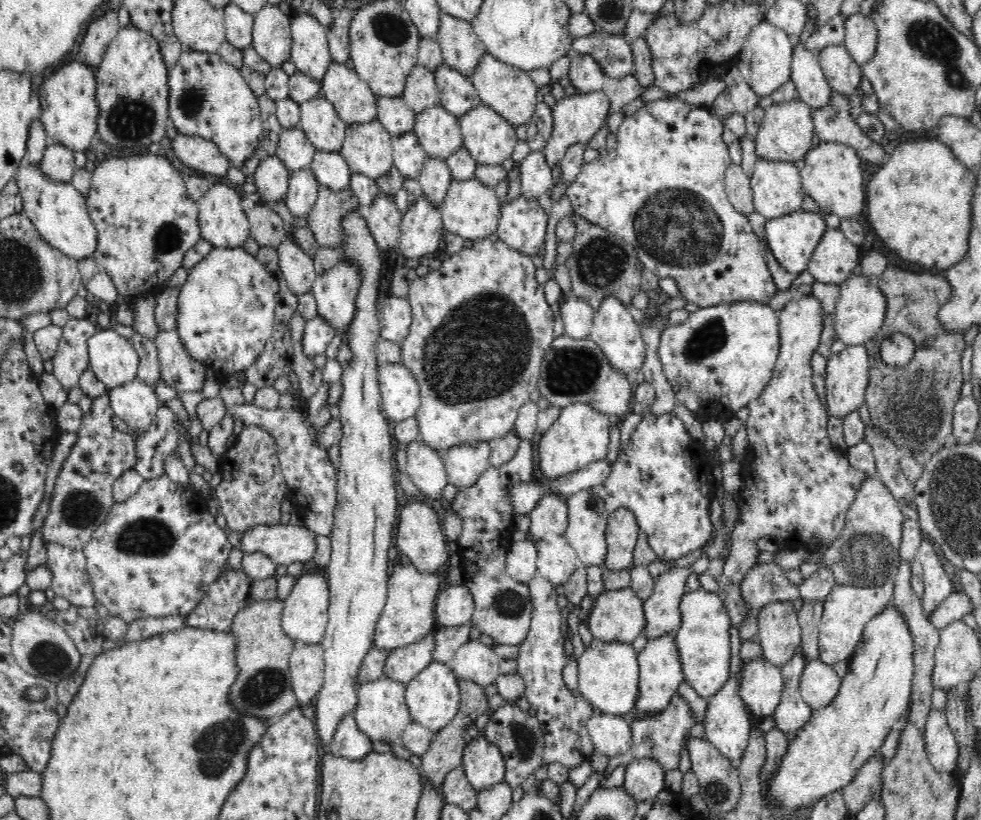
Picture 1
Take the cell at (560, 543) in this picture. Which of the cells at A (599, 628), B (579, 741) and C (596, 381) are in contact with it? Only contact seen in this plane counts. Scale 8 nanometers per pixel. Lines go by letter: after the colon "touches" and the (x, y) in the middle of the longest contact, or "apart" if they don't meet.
A: apart
B: touches (545, 580)
C: apart

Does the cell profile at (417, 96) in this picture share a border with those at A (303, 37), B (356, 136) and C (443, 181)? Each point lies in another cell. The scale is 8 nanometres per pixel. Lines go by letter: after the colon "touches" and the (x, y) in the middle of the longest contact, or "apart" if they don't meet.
A: apart
B: apart
C: apart

